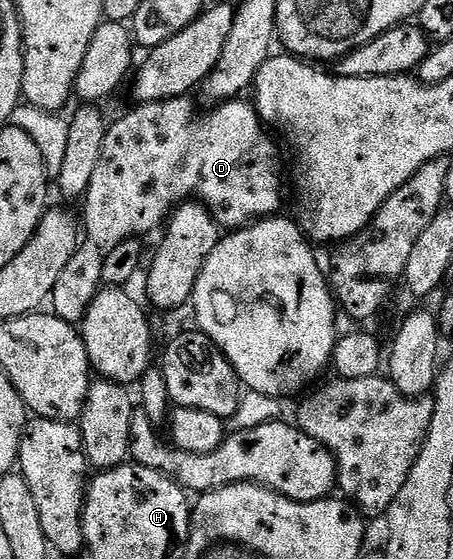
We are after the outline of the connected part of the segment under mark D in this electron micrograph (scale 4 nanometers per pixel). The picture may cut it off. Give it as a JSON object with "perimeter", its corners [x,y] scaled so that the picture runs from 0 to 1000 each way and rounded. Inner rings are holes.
{"perimeter":[[[389,172],[331,186],[305,184],[294,190],[302,193],[234,227],[227,275],[219,275],[201,333],[192,333],[183,352],[183,420],[166,454],[157,454],[157,469],[148,469],[139,490],[130,490],[130,504],[121,504],[113,531],[115,556],[137,572],[177,576],[188,571],[188,558],[227,513],[227,469],[236,469],[236,454],[245,454],[263,433],[320,426],[327,415],[342,413],[347,406],[353,410],[397,365],[433,354],[459,372],[470,395],[490,411],[539,408],[618,381],[611,377],[620,372],[620,286],[587,224],[567,206],[565,191],[541,175],[501,179],[464,191],[470,195],[455,208],[433,215],[422,181],[417,172]]]}

